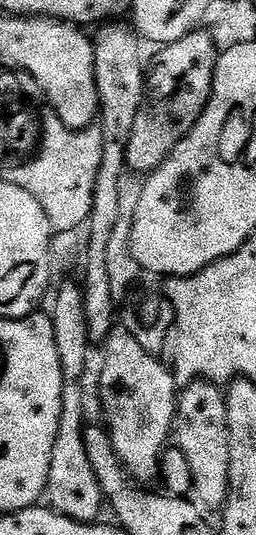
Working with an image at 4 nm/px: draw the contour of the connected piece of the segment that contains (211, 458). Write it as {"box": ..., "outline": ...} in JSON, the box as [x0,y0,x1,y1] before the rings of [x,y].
{"box":[175,382,231,509],"outline":[[[189,382],[180,389],[177,401],[175,447],[183,450],[183,458],[190,464],[193,492],[206,509],[224,509],[229,496],[231,450],[225,397],[226,393],[212,382]]]}

